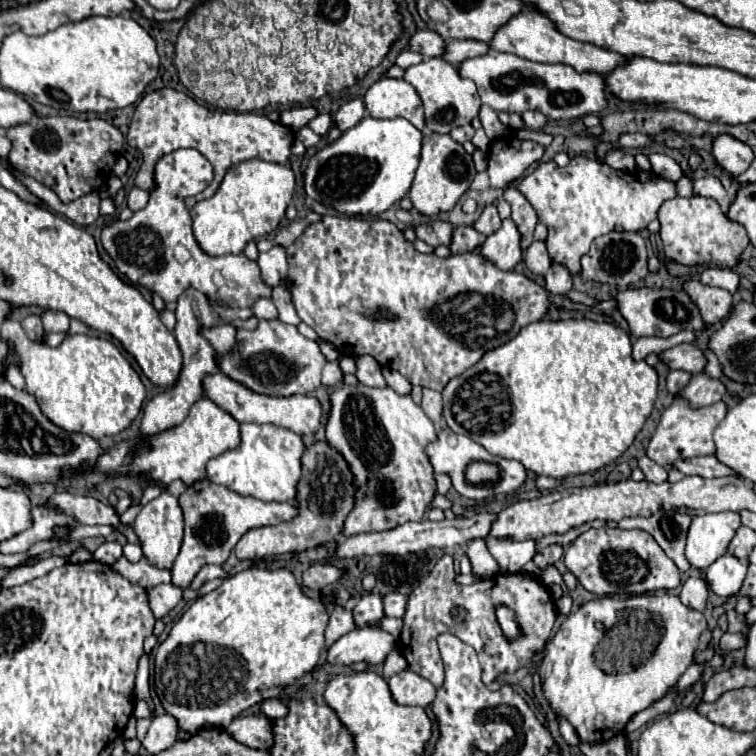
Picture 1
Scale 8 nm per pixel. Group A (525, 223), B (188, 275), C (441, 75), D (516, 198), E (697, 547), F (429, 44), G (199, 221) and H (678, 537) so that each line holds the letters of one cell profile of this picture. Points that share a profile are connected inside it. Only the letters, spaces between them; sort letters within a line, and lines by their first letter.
A D
B
C
E
F
G
H

